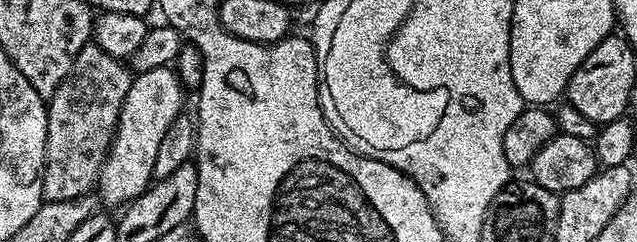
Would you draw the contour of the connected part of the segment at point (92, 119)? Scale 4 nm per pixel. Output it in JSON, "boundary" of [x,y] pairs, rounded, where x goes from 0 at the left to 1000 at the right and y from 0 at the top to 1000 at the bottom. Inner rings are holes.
{"boundary":[[[148,182],[135,186],[116,248],[104,331],[74,409],[72,628],[69,632],[69,835],[116,826],[152,764],[157,698],[182,566],[192,413],[204,380],[209,310],[193,252]]]}

